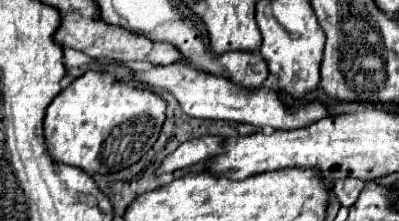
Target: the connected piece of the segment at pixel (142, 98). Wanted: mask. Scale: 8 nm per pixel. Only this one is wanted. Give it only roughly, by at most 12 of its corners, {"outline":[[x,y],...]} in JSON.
{"outline":[[87,71],[47,107],[55,161],[113,173],[157,141],[167,103]]}

